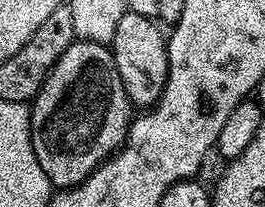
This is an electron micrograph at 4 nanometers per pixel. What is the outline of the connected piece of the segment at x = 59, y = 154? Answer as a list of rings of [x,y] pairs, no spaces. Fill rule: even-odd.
[[[74,41],[67,53],[63,53],[63,57],[59,57],[59,61],[55,61],[55,65],[47,73],[39,93],[33,98],[29,113],[31,145],[50,184],[57,189],[79,185],[100,163],[119,151],[125,141],[125,134],[129,131],[129,111],[131,112],[131,104],[123,89],[112,50],[106,44],[95,41]]]

